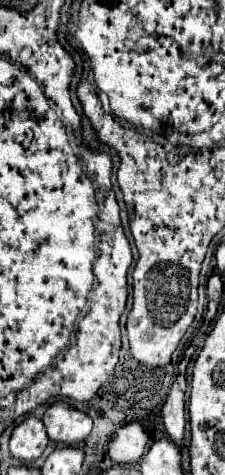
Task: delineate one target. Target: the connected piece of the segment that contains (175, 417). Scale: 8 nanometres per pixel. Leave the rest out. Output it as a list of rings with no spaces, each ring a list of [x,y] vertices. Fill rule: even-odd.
[[[190,345],[184,352],[178,370],[177,380],[173,382],[169,396],[161,408],[161,418],[167,434],[173,442],[181,442],[185,434],[185,390],[187,389],[186,370],[197,347]]]

